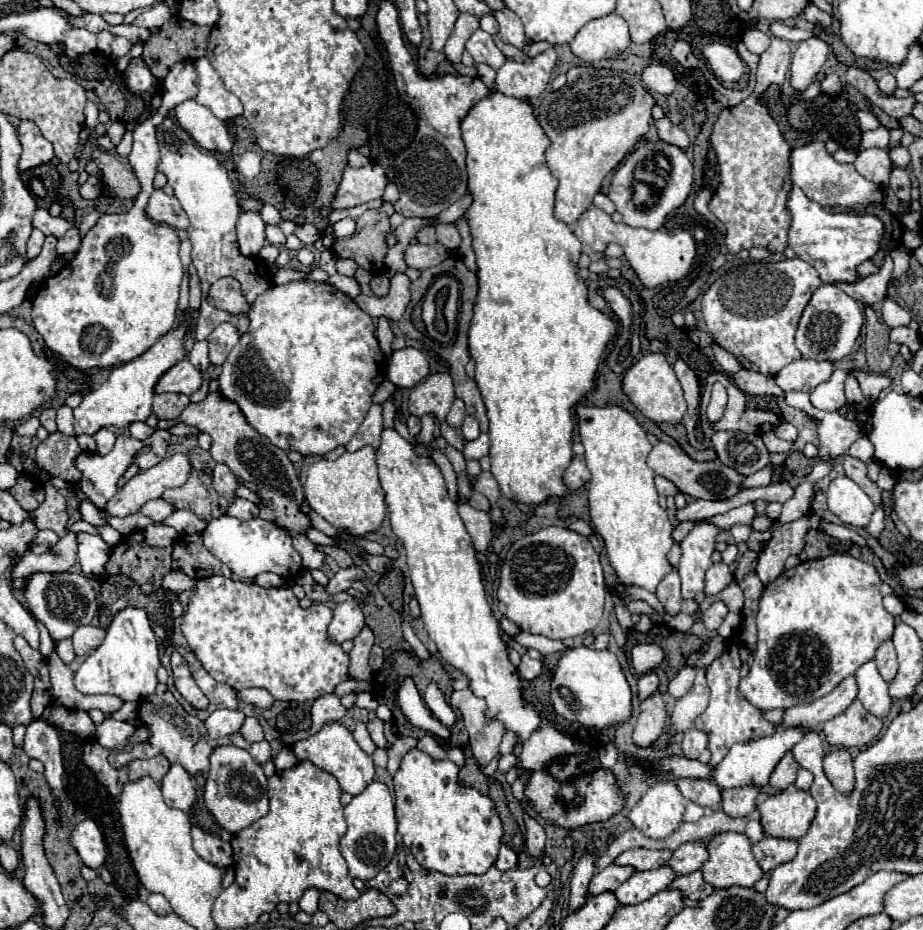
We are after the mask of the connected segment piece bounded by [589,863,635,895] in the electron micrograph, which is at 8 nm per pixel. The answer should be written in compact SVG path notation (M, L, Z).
M611 863L603 871L599 871L589 883L589 895L599 895L605 891L615 891L623 881L627 881L635 869L631 865L615 865Z

